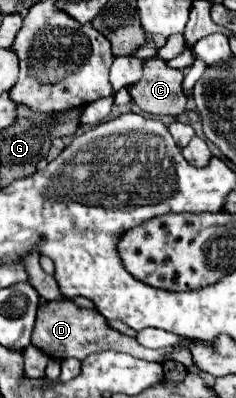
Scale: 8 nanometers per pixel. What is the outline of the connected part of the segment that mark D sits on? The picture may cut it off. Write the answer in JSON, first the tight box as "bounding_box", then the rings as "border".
{"bounding_box":[32,300,174,364],"border":[[[42,300],[40,302],[36,326],[34,326],[34,332],[32,332],[32,344],[54,360],[66,360],[66,358],[84,360],[88,354],[94,354],[94,352],[116,350],[116,352],[126,352],[126,354],[130,354],[134,358],[140,358],[140,360],[162,364],[164,360],[168,360],[170,352],[174,350],[174,348],[160,348],[160,350],[144,348],[142,344],[138,344],[136,338],[130,338],[130,336],[120,334],[114,328],[110,328],[108,320],[102,314],[98,314],[96,310],[80,308],[70,300],[60,300],[60,302]]]}

